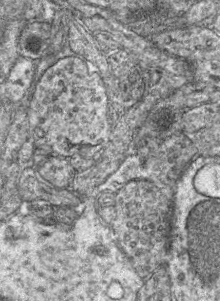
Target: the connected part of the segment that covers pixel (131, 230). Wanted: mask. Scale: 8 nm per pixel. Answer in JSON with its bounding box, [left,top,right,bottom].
[110,180,172,280]

